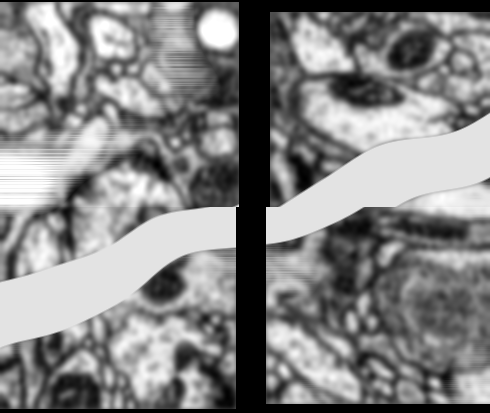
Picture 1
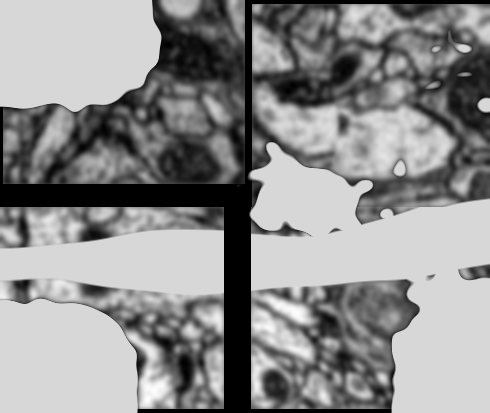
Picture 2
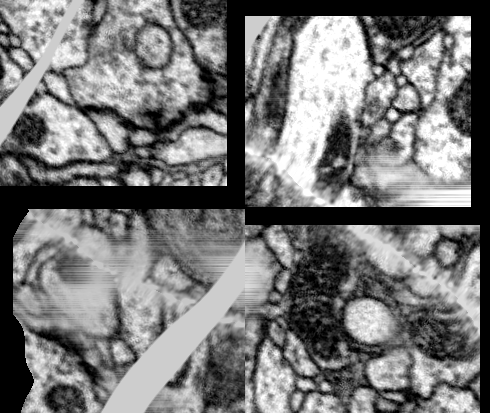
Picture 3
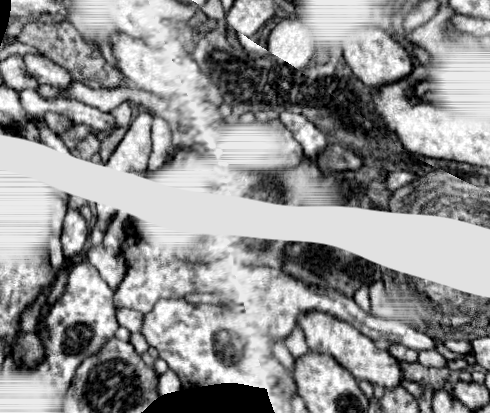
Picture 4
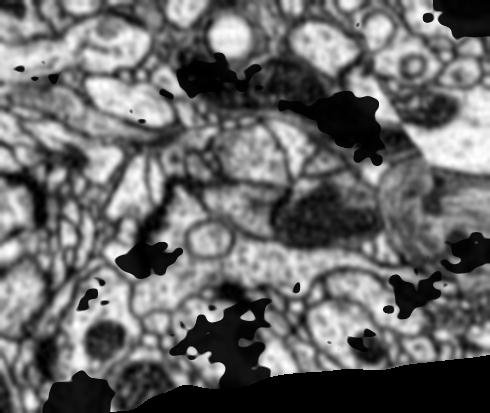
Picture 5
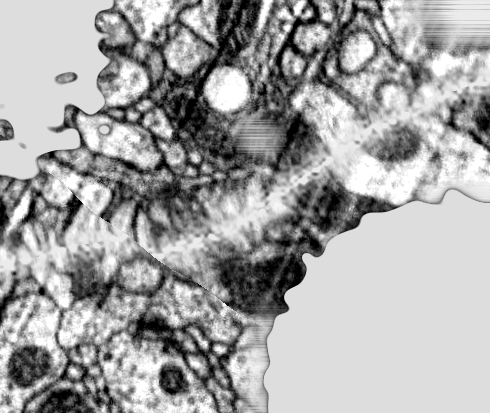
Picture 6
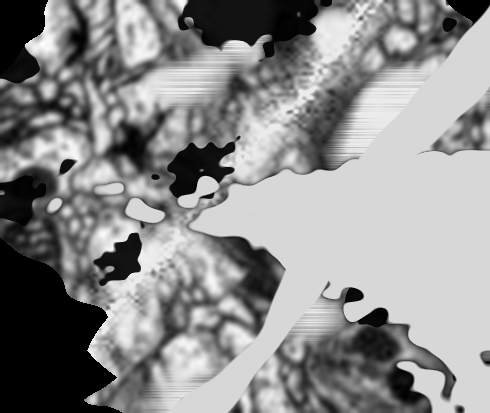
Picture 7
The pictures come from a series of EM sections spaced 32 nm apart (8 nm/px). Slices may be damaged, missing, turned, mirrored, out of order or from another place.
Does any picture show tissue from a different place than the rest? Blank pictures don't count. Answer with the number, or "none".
none

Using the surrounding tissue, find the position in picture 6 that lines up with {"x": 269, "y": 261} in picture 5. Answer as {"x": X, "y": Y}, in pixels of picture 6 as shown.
{"x": 200, "y": 303}

